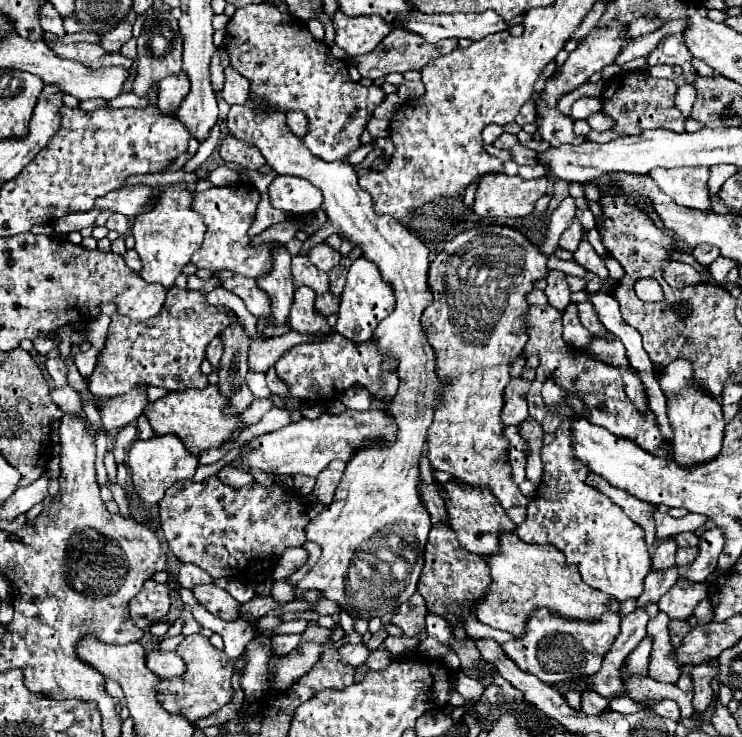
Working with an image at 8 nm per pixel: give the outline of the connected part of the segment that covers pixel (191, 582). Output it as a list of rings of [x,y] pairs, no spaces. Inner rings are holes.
[[[181,563],[181,569],[179,569],[179,585],[181,587],[189,587],[193,589],[195,585],[201,585],[201,583],[211,583],[213,579],[209,577],[207,571],[203,571],[201,567],[193,565],[193,563]]]

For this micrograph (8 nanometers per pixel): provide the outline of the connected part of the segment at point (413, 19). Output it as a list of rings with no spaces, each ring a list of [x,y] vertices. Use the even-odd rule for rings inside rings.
[[[413,11],[409,19],[405,19],[405,29],[421,35],[429,43],[439,43],[443,39],[467,37],[471,41],[481,41],[491,33],[505,31],[509,25],[495,11],[483,13],[437,13],[427,15],[421,11]]]

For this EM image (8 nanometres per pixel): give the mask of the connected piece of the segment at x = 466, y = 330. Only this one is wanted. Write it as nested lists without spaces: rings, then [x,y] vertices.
[[[481,225],[459,233],[453,243],[445,245],[445,249],[429,267],[429,285],[431,291],[435,291],[435,301],[423,313],[427,339],[437,353],[437,373],[443,381],[451,383],[451,387],[445,389],[443,403],[437,407],[433,425],[427,431],[431,467],[447,471],[473,487],[489,487],[499,499],[507,517],[517,525],[525,519],[527,499],[511,481],[511,467],[505,461],[509,443],[501,435],[505,425],[501,423],[499,413],[503,391],[511,381],[511,365],[529,339],[525,321],[529,311],[527,293],[533,291],[535,281],[547,277],[547,259],[549,255],[539,251],[539,245],[531,243],[531,239],[527,239],[519,229],[509,225]]]

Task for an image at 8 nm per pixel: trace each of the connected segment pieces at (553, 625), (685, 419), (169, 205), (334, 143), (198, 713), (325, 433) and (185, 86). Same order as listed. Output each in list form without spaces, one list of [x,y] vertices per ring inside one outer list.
[[[541,609],[533,613],[533,619],[529,619],[529,631],[515,641],[503,643],[503,651],[519,665],[519,669],[529,671],[547,685],[573,681],[583,675],[595,675],[601,669],[603,657],[611,651],[611,645],[619,635],[619,625],[619,615],[605,615],[601,623],[573,623]]]
[[[685,357],[675,359],[663,369],[661,375],[657,375],[657,381],[667,399],[667,417],[673,429],[673,457],[681,465],[693,465],[703,463],[707,459],[715,459],[721,451],[725,429],[723,409],[721,403],[695,381],[693,361]]]
[[[179,185],[167,187],[155,207],[135,217],[131,233],[135,237],[135,251],[141,259],[141,277],[147,283],[161,283],[165,289],[175,285],[175,279],[183,273],[183,267],[191,261],[193,253],[201,247],[205,235],[203,219],[191,211],[191,191]]]
[[[259,3],[241,7],[235,11],[227,25],[227,39],[225,47],[231,57],[231,67],[239,71],[243,77],[251,83],[251,101],[263,101],[267,107],[275,107],[279,111],[303,111],[309,121],[307,135],[301,139],[303,145],[323,161],[339,161],[345,159],[351,151],[361,147],[361,133],[367,125],[367,121],[373,115],[373,109],[385,99],[385,93],[377,85],[361,85],[351,81],[345,61],[335,59],[329,53],[329,47],[321,41],[317,41],[307,27],[303,27],[299,19],[293,19],[289,13],[281,11],[273,3]]]
[[[189,635],[185,637],[179,647],[177,647],[177,655],[185,661],[187,671],[181,679],[163,679],[157,689],[159,689],[159,697],[161,703],[167,711],[171,713],[183,713],[189,721],[197,721],[203,717],[209,717],[211,713],[219,711],[223,705],[227,705],[233,699],[233,685],[231,685],[231,677],[233,673],[243,675],[245,663],[247,663],[247,655],[241,655],[237,659],[229,659],[225,655],[225,651],[215,649],[207,637],[201,635]]]
[[[379,409],[367,411],[345,411],[339,415],[323,413],[317,419],[301,419],[291,423],[279,431],[265,433],[253,437],[249,443],[249,451],[241,453],[241,463],[249,469],[259,469],[271,475],[295,475],[303,473],[309,477],[317,477],[331,461],[341,459],[349,461],[351,455],[363,447],[365,443],[383,443],[393,441],[397,437],[397,423]]]
[[[185,73],[165,77],[165,79],[159,83],[157,109],[161,109],[163,115],[169,115],[169,117],[177,119],[177,117],[175,117],[177,107],[181,105],[181,99],[185,99],[187,93],[189,93],[189,79],[187,79]]]

